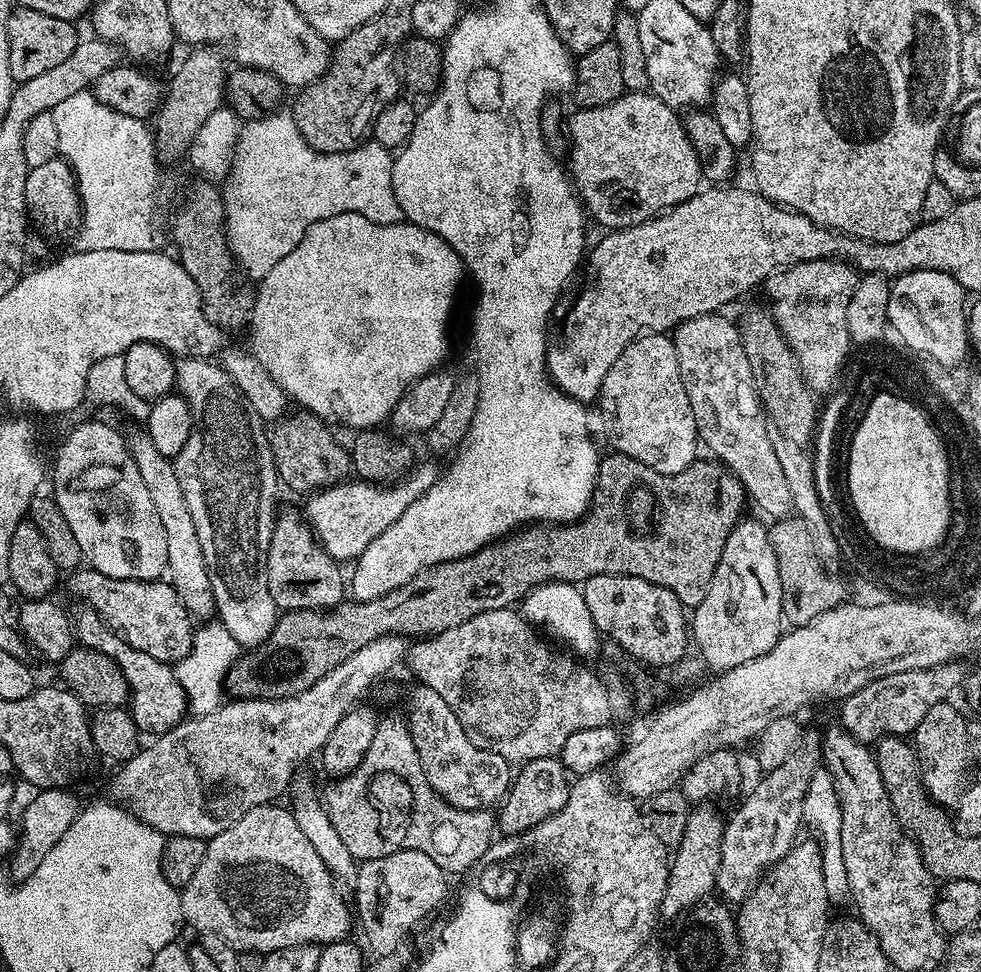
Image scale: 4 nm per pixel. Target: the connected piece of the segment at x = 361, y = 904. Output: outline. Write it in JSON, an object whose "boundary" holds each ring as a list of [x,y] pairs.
{"boundary":[[[398,850],[394,854],[386,854],[382,858],[374,858],[373,860],[363,861],[357,867],[356,874],[354,877],[354,885],[356,884],[356,908],[354,904],[354,912],[360,915],[360,924],[364,927],[364,936],[368,939],[368,944],[373,948],[373,953],[376,956],[385,956],[391,952],[396,951],[397,947],[405,943],[404,935],[411,930],[415,924],[420,924],[440,903],[444,900],[444,895],[448,892],[448,880],[449,877],[440,869],[438,862],[434,862],[434,858],[430,858],[430,854],[422,854],[422,850]]]}

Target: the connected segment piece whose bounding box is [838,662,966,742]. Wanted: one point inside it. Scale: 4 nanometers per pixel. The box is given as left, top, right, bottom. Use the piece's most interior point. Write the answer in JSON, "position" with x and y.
{"position":[893,705]}

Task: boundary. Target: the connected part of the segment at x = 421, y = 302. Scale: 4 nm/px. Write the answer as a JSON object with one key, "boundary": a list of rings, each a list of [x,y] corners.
{"boundary":[[[343,212],[334,214],[330,218],[322,218],[314,222],[306,230],[302,242],[278,262],[270,274],[266,274],[263,280],[259,281],[257,292],[254,292],[254,303],[252,305],[252,318],[247,325],[248,344],[251,354],[266,366],[270,378],[285,396],[296,400],[301,409],[307,410],[319,416],[325,422],[333,425],[345,424],[351,430],[372,430],[391,417],[394,406],[402,398],[402,394],[418,378],[422,378],[428,372],[435,372],[441,367],[444,355],[448,352],[448,319],[452,316],[452,307],[456,304],[456,295],[460,292],[460,283],[466,280],[466,269],[460,261],[460,255],[446,243],[438,234],[426,230],[417,224],[397,222],[394,224],[379,224],[370,222],[357,212]]]}

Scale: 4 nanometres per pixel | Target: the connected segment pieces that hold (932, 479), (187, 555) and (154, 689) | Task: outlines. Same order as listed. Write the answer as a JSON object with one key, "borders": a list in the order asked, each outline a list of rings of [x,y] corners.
{"borders":[[[[880,390],[880,393],[868,404],[868,409],[863,409],[862,415],[855,426],[851,444],[848,448],[847,462],[847,499],[852,499],[852,508],[855,519],[860,521],[860,526],[867,530],[869,538],[876,536],[882,542],[881,546],[889,545],[890,550],[919,550],[925,547],[928,542],[938,538],[940,531],[943,531],[943,519],[945,517],[945,507],[943,505],[943,486],[944,486],[944,464],[943,457],[938,454],[938,445],[935,438],[930,438],[928,424],[923,424],[919,414],[910,414],[904,406],[898,406],[897,401],[892,399],[891,391]]],[[[147,436],[132,438],[129,448],[132,452],[135,465],[138,466],[142,482],[150,491],[150,498],[154,501],[155,510],[159,521],[166,533],[167,566],[165,573],[168,583],[183,602],[189,615],[200,617],[197,619],[209,619],[215,613],[213,602],[213,590],[210,586],[208,567],[202,556],[202,546],[199,545],[197,530],[191,521],[190,512],[186,507],[185,495],[178,483],[178,476],[174,473],[172,460],[158,452],[152,440]]],[[[85,607],[84,613],[74,620],[74,636],[79,647],[98,650],[98,654],[106,654],[122,670],[122,674],[128,683],[128,700],[130,711],[141,733],[159,734],[168,732],[174,725],[185,719],[189,711],[188,697],[184,694],[184,688],[178,682],[176,673],[171,663],[150,658],[150,654],[142,654],[142,650],[134,650],[128,645],[120,634],[108,626],[108,624],[93,610]]]]}

